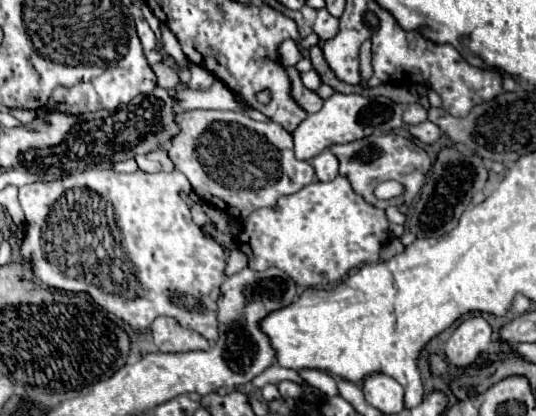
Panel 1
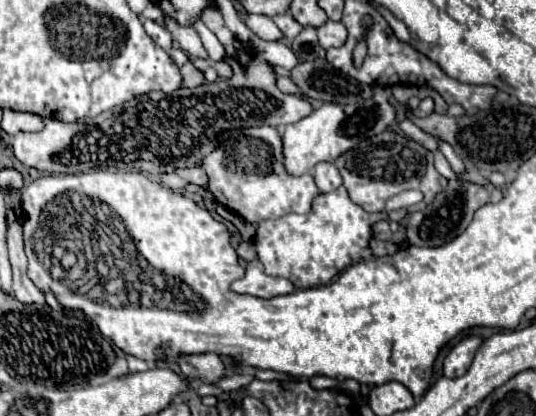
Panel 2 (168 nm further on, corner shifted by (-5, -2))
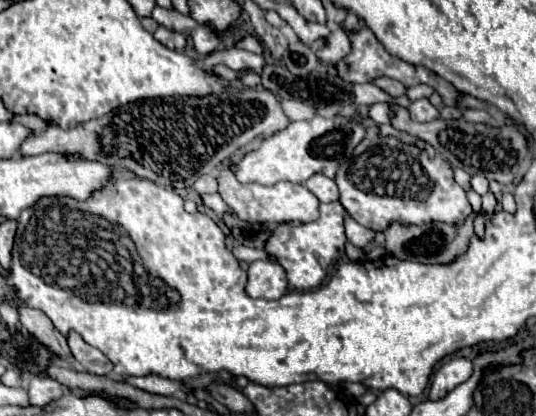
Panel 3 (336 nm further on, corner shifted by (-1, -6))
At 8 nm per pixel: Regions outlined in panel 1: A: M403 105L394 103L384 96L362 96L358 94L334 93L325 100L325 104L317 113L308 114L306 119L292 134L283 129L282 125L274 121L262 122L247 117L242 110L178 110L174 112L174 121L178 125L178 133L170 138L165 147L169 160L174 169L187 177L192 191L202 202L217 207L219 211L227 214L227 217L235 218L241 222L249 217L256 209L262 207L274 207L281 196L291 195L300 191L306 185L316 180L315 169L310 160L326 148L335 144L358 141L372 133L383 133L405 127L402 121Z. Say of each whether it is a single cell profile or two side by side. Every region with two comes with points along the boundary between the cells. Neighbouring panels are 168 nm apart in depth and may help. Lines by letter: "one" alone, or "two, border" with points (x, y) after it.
A: two, border (292, 134), (295, 155), (300, 159), (309, 161)

